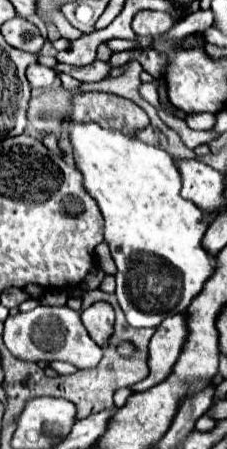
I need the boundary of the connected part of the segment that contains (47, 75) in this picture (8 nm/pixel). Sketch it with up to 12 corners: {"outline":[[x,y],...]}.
{"outline":[[30,64],[26,70],[32,88],[48,88],[56,80],[52,68]]}

